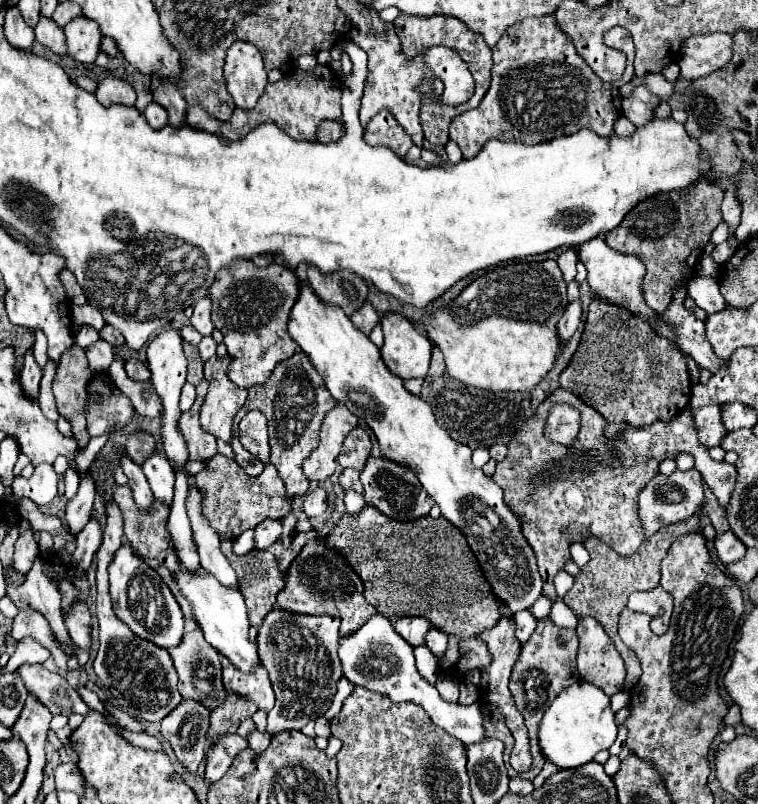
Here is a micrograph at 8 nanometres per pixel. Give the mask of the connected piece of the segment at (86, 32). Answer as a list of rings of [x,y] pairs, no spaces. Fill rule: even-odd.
[[[81,15],[79,19],[67,23],[63,31],[67,35],[67,55],[87,65],[93,63],[101,49],[101,39],[103,39],[99,25],[93,19]]]

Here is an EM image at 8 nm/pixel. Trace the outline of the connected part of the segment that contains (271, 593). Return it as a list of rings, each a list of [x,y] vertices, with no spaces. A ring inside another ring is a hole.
[[[227,543],[227,559],[239,577],[239,587],[249,607],[251,625],[261,625],[265,615],[275,609],[275,597],[285,585],[275,557],[267,551],[235,555]]]

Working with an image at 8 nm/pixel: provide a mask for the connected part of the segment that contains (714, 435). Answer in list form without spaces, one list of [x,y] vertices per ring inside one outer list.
[[[707,405],[697,411],[693,411],[695,425],[699,429],[699,441],[705,443],[705,447],[715,447],[723,441],[727,435],[727,429],[723,429],[721,423],[721,407],[719,405]]]

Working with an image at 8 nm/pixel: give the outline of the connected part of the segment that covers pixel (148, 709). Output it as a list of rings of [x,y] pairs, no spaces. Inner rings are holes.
[[[111,499],[107,503],[107,525],[103,529],[103,543],[97,551],[97,619],[101,647],[97,651],[93,669],[103,689],[121,691],[121,693],[105,693],[107,701],[111,701],[115,707],[127,711],[139,721],[153,723],[167,717],[183,697],[177,691],[177,673],[173,669],[173,661],[167,649],[155,647],[155,643],[147,643],[147,639],[139,639],[127,627],[127,623],[123,623],[113,611],[107,581],[107,565],[111,561],[111,555],[119,549],[121,543],[123,543],[123,513],[119,511],[119,505]]]

